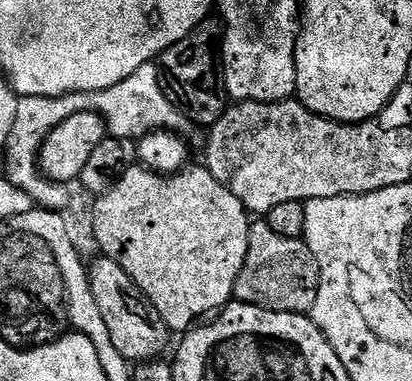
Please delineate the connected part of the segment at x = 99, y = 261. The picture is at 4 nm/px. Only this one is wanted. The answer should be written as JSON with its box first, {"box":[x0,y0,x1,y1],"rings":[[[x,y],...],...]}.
{"box":[86,255,167,363],"rings":[[[99,255],[92,263],[91,269],[86,270],[87,278],[93,291],[93,300],[96,301],[101,315],[105,319],[105,328],[113,339],[113,347],[121,351],[126,361],[142,363],[153,361],[164,356],[167,349],[167,324],[157,315],[157,311],[143,297],[143,293],[125,275],[125,271],[113,259]]]}

